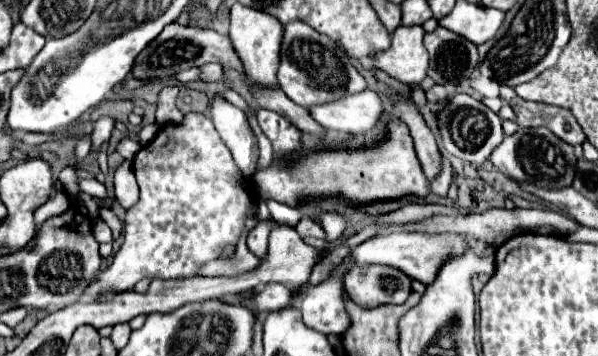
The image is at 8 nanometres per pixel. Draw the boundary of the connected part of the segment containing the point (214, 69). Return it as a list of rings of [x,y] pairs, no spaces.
[[[206,64],[202,68],[200,78],[206,80],[206,82],[218,82],[218,80],[222,80],[222,76],[224,76],[224,68],[220,64]]]

